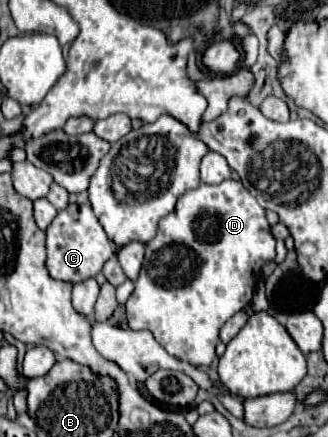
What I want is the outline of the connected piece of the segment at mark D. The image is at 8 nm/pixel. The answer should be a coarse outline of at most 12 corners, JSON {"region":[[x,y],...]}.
{"region":[[241,181],[179,197],[125,303],[131,329],[211,365],[275,259]]}

